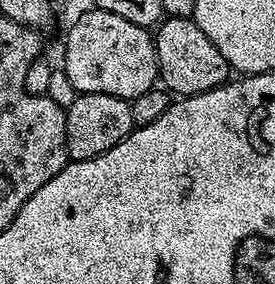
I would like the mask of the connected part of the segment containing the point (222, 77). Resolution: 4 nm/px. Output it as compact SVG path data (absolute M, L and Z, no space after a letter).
M165 17L156 26L155 44L159 81L170 94L194 97L230 80L231 70L227 59L219 55L215 43L211 43L211 39L199 31L192 17Z

